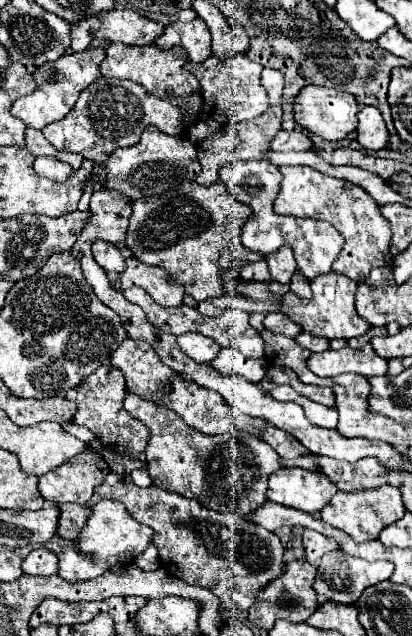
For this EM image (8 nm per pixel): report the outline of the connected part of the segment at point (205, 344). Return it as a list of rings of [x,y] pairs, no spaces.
[[[187,332],[177,337],[179,347],[187,356],[191,356],[195,362],[211,362],[217,352],[219,346],[207,336],[197,332]]]

